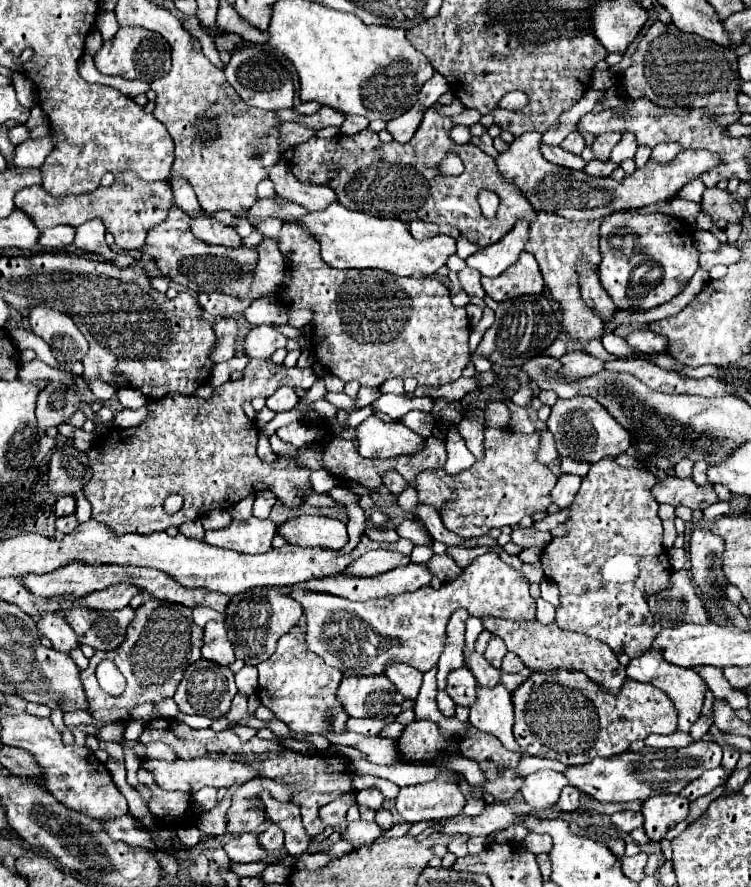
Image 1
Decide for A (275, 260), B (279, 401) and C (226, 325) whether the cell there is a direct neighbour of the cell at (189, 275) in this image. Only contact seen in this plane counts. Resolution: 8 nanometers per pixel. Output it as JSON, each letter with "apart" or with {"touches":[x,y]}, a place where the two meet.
{"A":{"touches":[254,272]},"B":"apart","C":"apart"}

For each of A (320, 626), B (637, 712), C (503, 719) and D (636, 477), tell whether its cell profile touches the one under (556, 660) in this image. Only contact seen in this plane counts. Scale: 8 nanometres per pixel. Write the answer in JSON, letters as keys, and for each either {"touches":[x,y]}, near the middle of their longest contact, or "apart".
{"A":{"touches":[506,618]},"B":{"touches":[584,674]},"C":"apart","D":{"touches":[587,635]}}

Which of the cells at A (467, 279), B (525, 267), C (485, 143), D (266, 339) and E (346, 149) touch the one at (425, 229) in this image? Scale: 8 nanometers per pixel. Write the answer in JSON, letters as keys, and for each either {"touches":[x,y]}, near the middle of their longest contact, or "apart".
{"A":"apart","B":"apart","C":"apart","D":"apart","E":{"touches":[438,224]}}

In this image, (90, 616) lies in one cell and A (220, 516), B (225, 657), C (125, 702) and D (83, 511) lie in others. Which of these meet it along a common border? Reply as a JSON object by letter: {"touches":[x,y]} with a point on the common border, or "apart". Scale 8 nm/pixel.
{"A":"apart","B":"apart","C":{"touches":[123,640]},"D":"apart"}

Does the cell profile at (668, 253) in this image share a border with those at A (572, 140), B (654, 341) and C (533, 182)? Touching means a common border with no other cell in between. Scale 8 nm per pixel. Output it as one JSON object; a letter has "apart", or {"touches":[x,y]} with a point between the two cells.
{"A":"apart","B":"apart","C":{"touches":[616,211]}}

